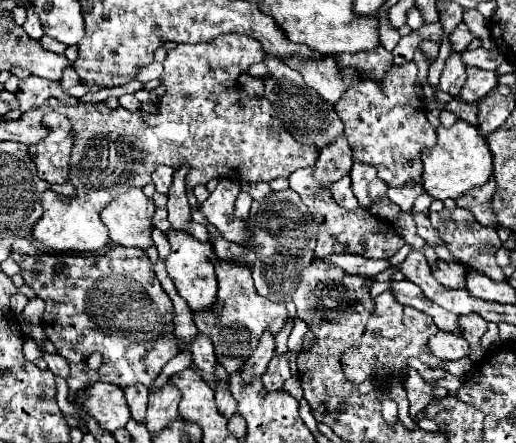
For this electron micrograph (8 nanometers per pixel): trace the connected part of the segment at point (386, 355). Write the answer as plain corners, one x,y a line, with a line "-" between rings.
389,291
377,295
373,301
375,301
375,313
365,327
361,347
357,347
357,351
349,351
349,355
345,355
343,359
345,375
349,381
355,381
355,383
361,383
369,377
371,379
377,377
373,371
375,369
373,361
383,361
387,373
393,373
393,371
397,373
397,369
407,369
407,357
419,357
419,353
429,353
425,343
431,335
439,331
429,315
413,307
401,305
395,299
395,295

